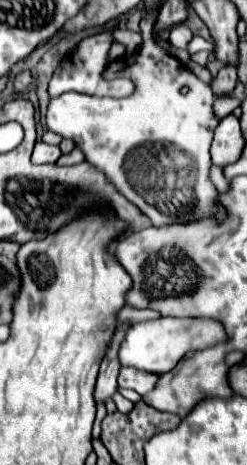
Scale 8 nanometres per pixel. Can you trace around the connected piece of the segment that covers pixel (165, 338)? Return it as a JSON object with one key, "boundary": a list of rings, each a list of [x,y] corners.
{"boundary":[[[159,317],[153,321],[141,321],[141,323],[129,325],[129,329],[125,331],[125,339],[119,345],[117,355],[119,355],[121,365],[161,375],[161,373],[171,371],[187,351],[199,351],[219,341],[223,341],[223,327],[217,325],[217,321]]]}

